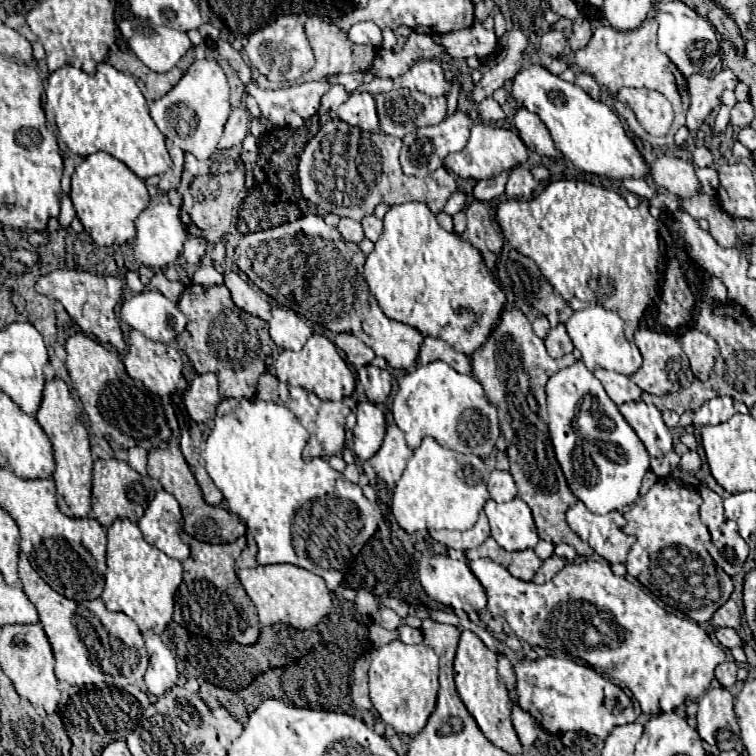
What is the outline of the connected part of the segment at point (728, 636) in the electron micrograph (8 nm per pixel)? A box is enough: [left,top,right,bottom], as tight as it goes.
[715,627,741,649]

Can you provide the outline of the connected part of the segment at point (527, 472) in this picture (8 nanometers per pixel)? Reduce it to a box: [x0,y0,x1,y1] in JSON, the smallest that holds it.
[471,307,593,555]

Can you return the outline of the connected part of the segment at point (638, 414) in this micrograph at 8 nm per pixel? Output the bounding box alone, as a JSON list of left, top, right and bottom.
[619,401,671,457]

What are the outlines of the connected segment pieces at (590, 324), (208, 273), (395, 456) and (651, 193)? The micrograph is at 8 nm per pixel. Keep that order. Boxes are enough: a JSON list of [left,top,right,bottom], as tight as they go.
[[565,305,639,377],[193,263,223,287],[369,423,411,487],[622,179,658,200]]

